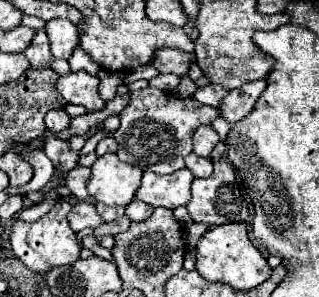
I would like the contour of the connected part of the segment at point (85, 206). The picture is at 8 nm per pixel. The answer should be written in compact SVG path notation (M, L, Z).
M79 201L73 205L73 211L67 215L69 225L73 231L83 231L83 229L95 229L103 223L103 219L97 215L97 209L93 203Z

